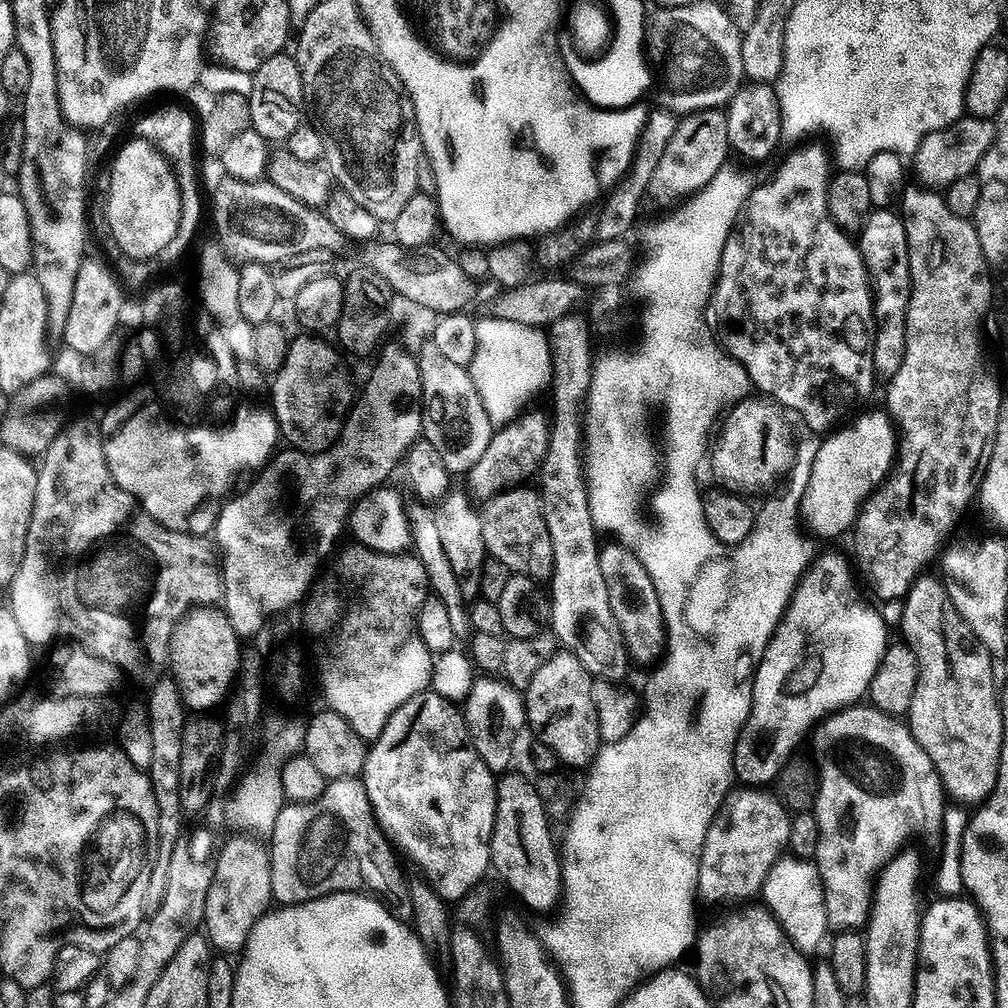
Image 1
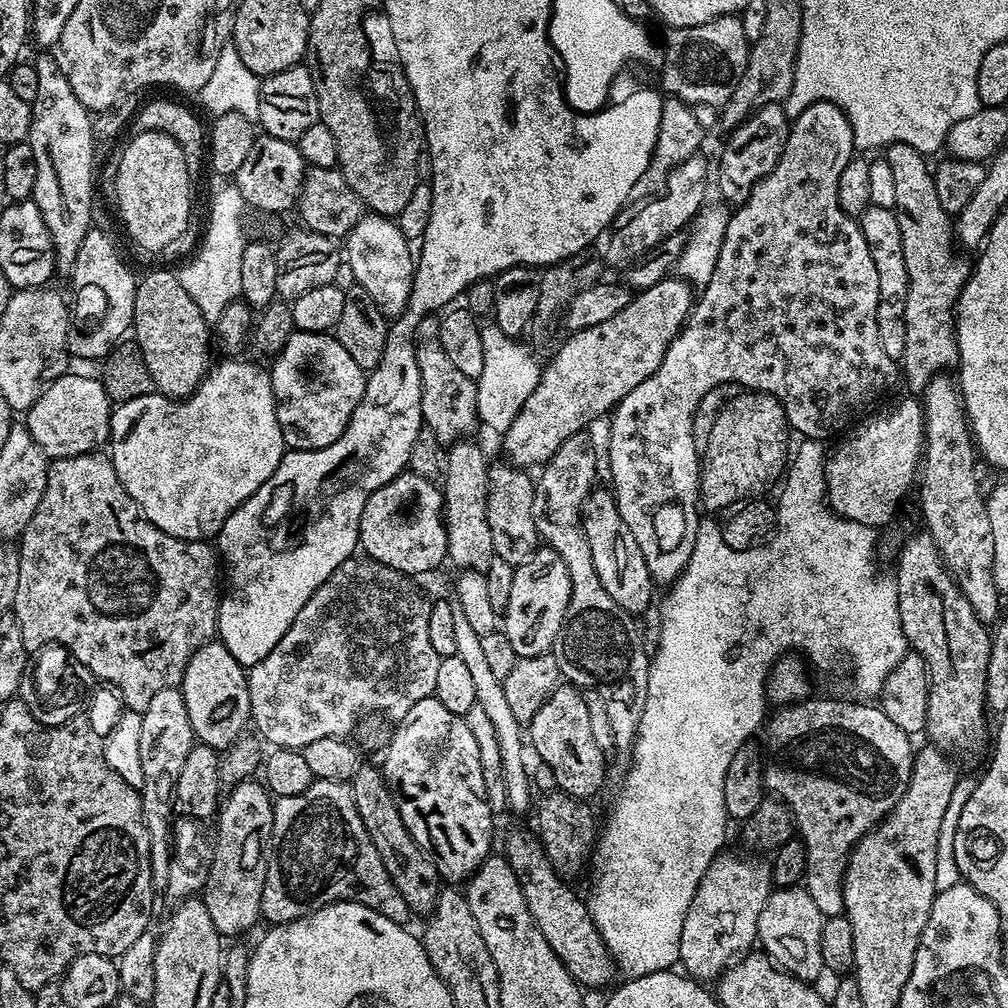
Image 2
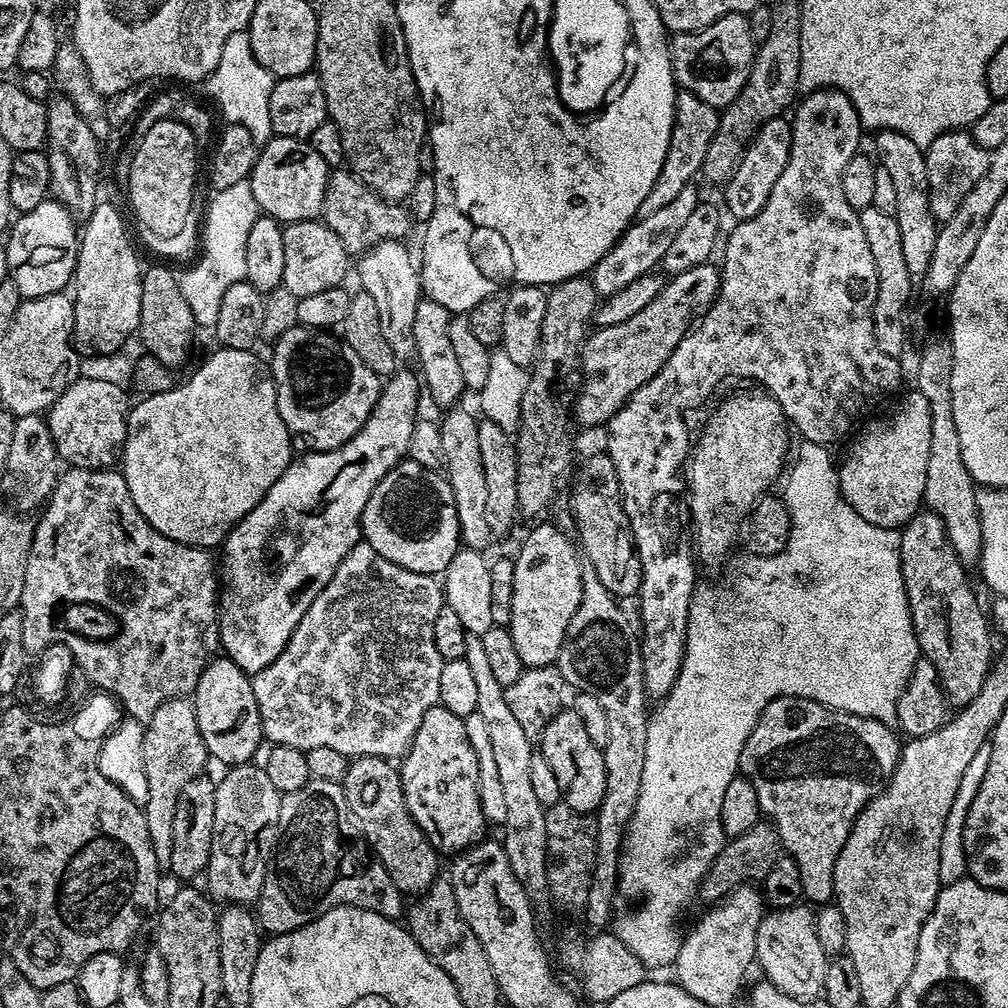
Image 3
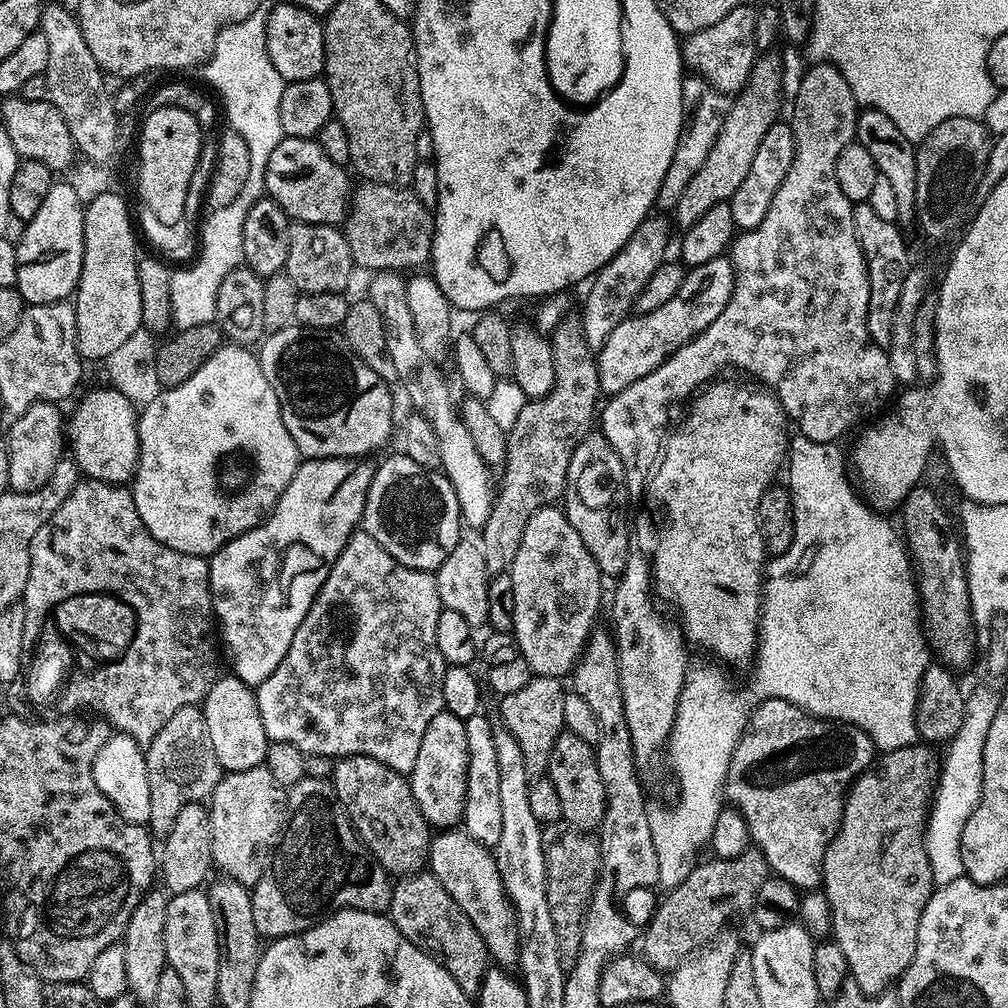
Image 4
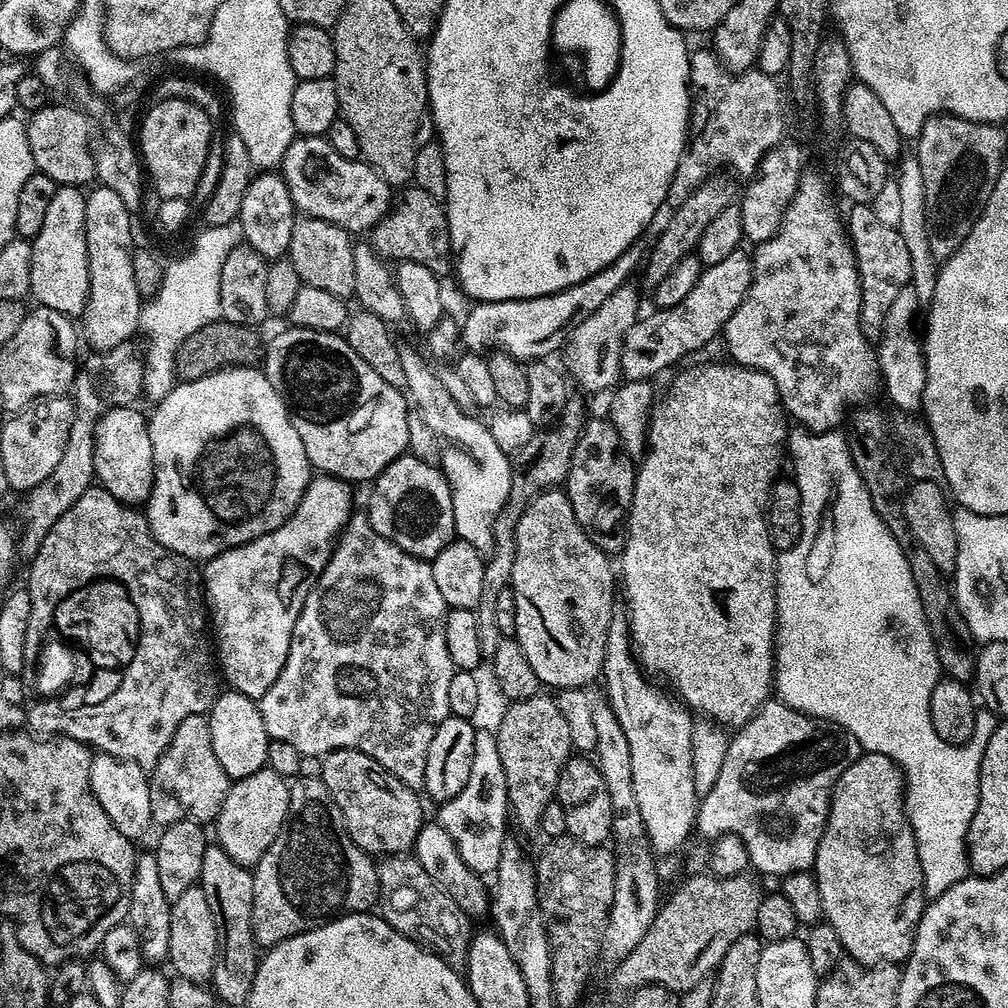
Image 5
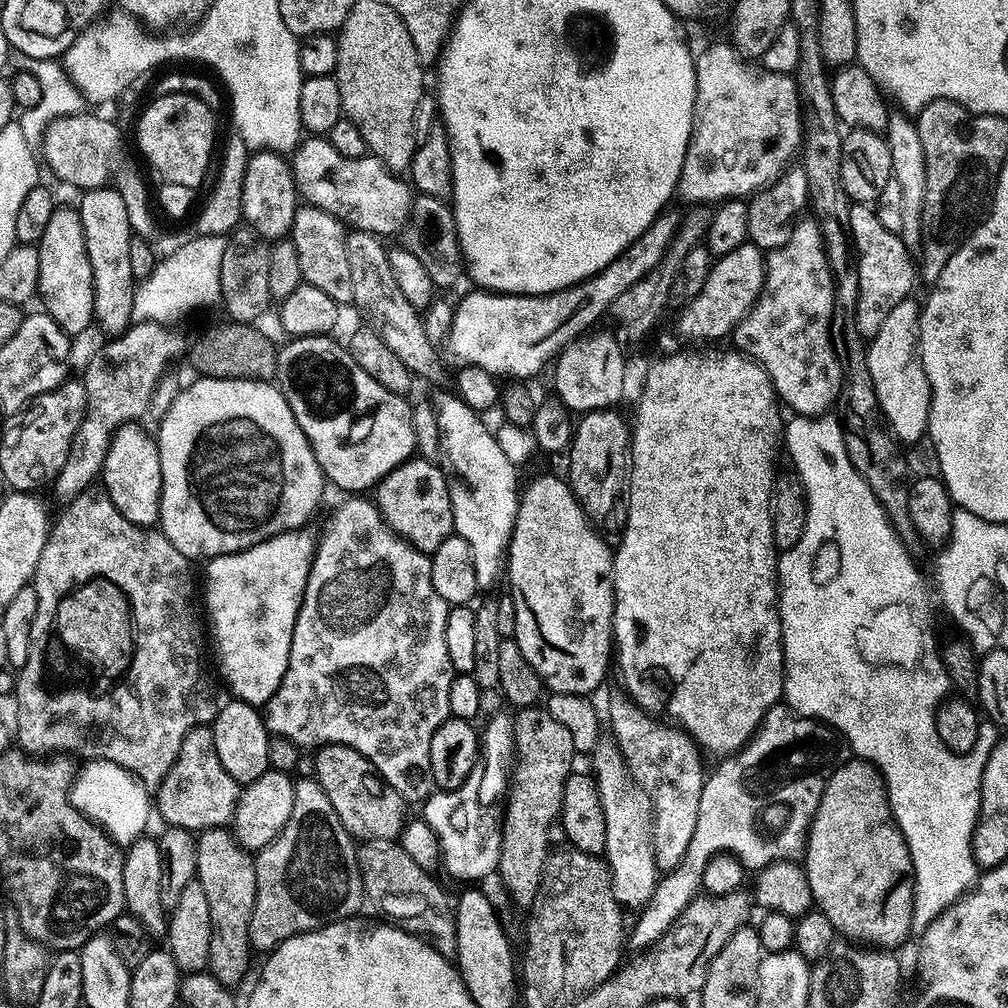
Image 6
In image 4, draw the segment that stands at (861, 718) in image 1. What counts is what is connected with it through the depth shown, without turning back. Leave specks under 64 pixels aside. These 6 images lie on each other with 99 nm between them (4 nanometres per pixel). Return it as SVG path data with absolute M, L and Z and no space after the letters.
M761 700L752 709L748 718L748 725L745 726L740 741L736 743L734 754L730 757L730 766L724 779L723 795L726 797L727 803L742 814L742 818L748 827L751 843L760 849L761 854L766 858L769 869L775 875L786 878L786 882L790 882L797 890L816 890L821 887L824 878L824 855L830 846L830 842L836 837L836 831L840 828L840 819L844 813L845 795L851 788L852 781L863 774L866 769L872 767L877 752L878 749L869 736L852 724L843 724L840 720L822 720L818 716L810 716L798 706L794 706L785 700Z

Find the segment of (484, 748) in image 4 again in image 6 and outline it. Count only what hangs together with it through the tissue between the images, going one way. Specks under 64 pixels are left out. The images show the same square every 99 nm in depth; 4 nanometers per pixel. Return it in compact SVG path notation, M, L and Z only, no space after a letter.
M478 766L474 770L470 770L470 778L466 778L466 782L462 782L462 786L450 788L447 790L433 791L427 800L423 801L422 818L430 826L430 830L434 830L436 841L440 843L440 860L442 868L449 872L456 880L472 880L468 882L480 882L476 880L484 880L488 875L495 873L500 866L500 838L502 835L502 824L498 816L492 812L488 812L489 805L480 798L482 790L482 774L483 767Z

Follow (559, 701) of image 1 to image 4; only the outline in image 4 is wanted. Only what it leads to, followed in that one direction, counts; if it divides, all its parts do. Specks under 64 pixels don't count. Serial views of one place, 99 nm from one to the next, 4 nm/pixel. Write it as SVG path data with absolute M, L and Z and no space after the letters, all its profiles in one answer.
M567 730L561 732L558 742L554 742L546 776L552 779L560 812L564 815L561 816L563 823L571 824L585 834L595 833L606 814L606 790L602 786L602 774L598 774L595 747L582 742L578 734Z

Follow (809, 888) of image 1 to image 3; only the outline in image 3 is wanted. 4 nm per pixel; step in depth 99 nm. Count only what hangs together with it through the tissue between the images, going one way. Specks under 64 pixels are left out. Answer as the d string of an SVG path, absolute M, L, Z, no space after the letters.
M807 903L769 911L760 920L756 939L757 965L764 967L767 983L779 992L801 998L816 998L824 990L824 971L829 957L824 955L816 933L816 913Z

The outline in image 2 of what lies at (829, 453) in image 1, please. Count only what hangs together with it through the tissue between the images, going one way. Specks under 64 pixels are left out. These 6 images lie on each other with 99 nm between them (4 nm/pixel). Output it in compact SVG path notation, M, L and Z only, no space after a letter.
M900 400L889 412L880 412L845 448L831 453L824 470L828 502L847 520L879 529L896 516L908 491L913 491L924 451L924 409L912 400Z

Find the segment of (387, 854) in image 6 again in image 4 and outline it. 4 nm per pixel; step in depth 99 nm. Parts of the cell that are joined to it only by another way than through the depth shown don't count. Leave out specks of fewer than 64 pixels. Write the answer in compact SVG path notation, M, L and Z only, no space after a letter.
M431 870L413 872L410 876L399 877L392 885L392 897L387 915L400 933L425 952L437 952L444 968L462 986L462 990L473 998L480 992L482 978L490 967L490 957L482 942L482 934L474 930L474 922L462 914L458 902L446 894L446 886L438 882Z

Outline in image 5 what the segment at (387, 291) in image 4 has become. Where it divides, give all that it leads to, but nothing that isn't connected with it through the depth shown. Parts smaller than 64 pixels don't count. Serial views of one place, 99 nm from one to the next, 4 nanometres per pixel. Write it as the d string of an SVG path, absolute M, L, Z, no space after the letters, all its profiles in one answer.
M407 346L400 349L407 395L415 411L426 418L426 426L430 426L430 431L434 433L440 451L438 467L448 479L454 502L456 536L470 542L470 546L474 546L474 550L481 554L488 554L494 546L494 520L510 494L512 461L509 453L504 452L498 442L494 442L494 434L485 421L483 424L475 420L475 415L458 410L458 402L454 402L446 386L442 386L442 378L438 378L433 365L421 356Z

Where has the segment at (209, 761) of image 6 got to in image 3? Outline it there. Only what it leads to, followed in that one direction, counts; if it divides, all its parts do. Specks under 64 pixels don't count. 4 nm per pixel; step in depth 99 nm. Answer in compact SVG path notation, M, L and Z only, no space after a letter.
M191 699L168 700L146 722L144 729L144 765L146 783L150 794L142 805L146 826L150 830L150 842L154 846L156 861L161 866L170 862L170 850L174 838L174 814L176 803L182 794L182 786L205 771L210 757L202 742L202 734L196 721L196 706Z

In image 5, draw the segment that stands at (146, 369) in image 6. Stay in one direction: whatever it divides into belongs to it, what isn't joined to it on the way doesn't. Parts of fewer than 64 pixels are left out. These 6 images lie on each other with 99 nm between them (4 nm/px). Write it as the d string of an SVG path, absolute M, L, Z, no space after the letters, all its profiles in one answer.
M129 342L122 346L114 346L114 350L105 352L92 352L88 357L83 357L82 363L76 370L76 381L72 383L70 395L76 405L74 410L74 422L70 422L70 438L66 438L66 450L62 450L62 458L58 466L50 473L46 482L38 482L29 492L23 493L20 504L20 516L28 520L24 529L18 532L18 552L25 561L31 562L36 556L38 546L42 538L86 494L88 488L93 487L96 480L94 470L94 434L96 423L99 422L102 413L109 408L119 408L131 405L140 396L140 391L146 388L144 373L146 360L135 348L135 343Z

